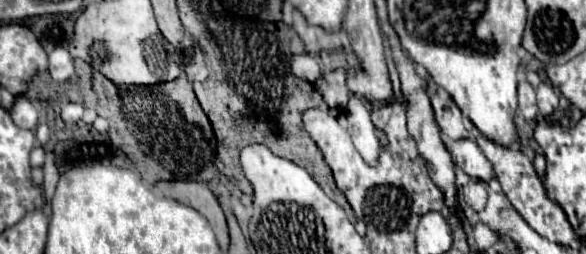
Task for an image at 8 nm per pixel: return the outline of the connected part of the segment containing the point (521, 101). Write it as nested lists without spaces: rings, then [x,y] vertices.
[[[524,80],[518,84],[518,114],[526,120],[534,120],[538,114],[536,106],[536,90]]]

